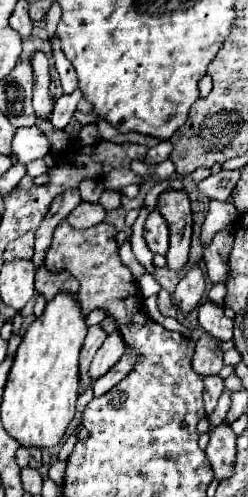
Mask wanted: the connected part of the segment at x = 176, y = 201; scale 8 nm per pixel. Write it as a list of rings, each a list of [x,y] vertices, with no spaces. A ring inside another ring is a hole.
[[[166,190],[158,196],[156,210],[160,210],[170,228],[170,248],[166,252],[168,266],[172,270],[182,270],[188,260],[192,236],[192,214],[188,194],[184,190]]]

